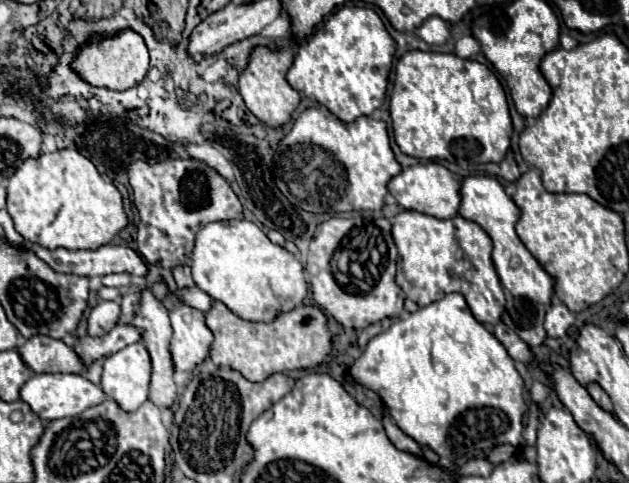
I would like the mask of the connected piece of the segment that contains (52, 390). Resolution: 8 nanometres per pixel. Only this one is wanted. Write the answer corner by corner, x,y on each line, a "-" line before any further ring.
42,373
42,375
32,375
24,387
20,389
20,399
30,405
30,409
42,419
42,421
54,421
62,417
76,417
84,409
98,405
100,401
106,399
104,391
90,383
84,375
62,375
62,373

